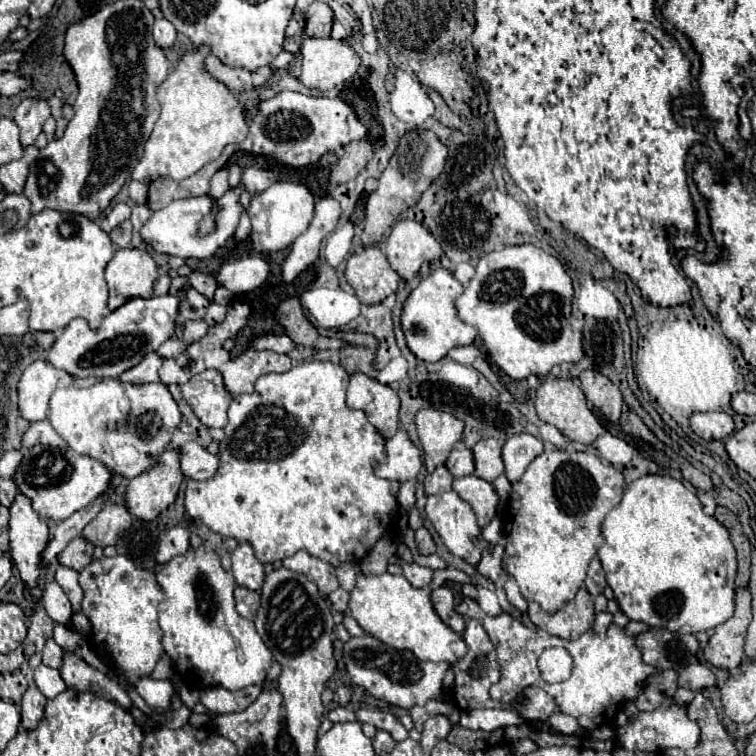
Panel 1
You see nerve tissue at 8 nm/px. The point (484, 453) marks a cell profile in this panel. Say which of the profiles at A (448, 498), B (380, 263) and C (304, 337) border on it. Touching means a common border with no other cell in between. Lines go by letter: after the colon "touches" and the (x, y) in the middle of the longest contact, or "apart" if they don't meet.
A: apart
B: apart
C: apart

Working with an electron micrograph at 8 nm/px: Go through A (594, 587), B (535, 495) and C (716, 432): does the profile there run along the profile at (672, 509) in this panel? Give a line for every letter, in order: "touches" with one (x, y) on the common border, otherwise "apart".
A: touches (603, 569)
B: touches (604, 519)
C: apart

